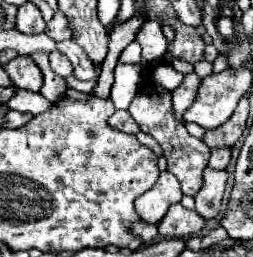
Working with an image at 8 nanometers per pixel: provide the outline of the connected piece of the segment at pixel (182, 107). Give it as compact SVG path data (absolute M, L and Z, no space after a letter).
M193 72L193 74L187 74L181 82L179 88L173 90L173 106L175 106L175 116L181 120L183 112L187 110L189 102L195 100L195 94L197 94L197 88L201 84L201 78Z

